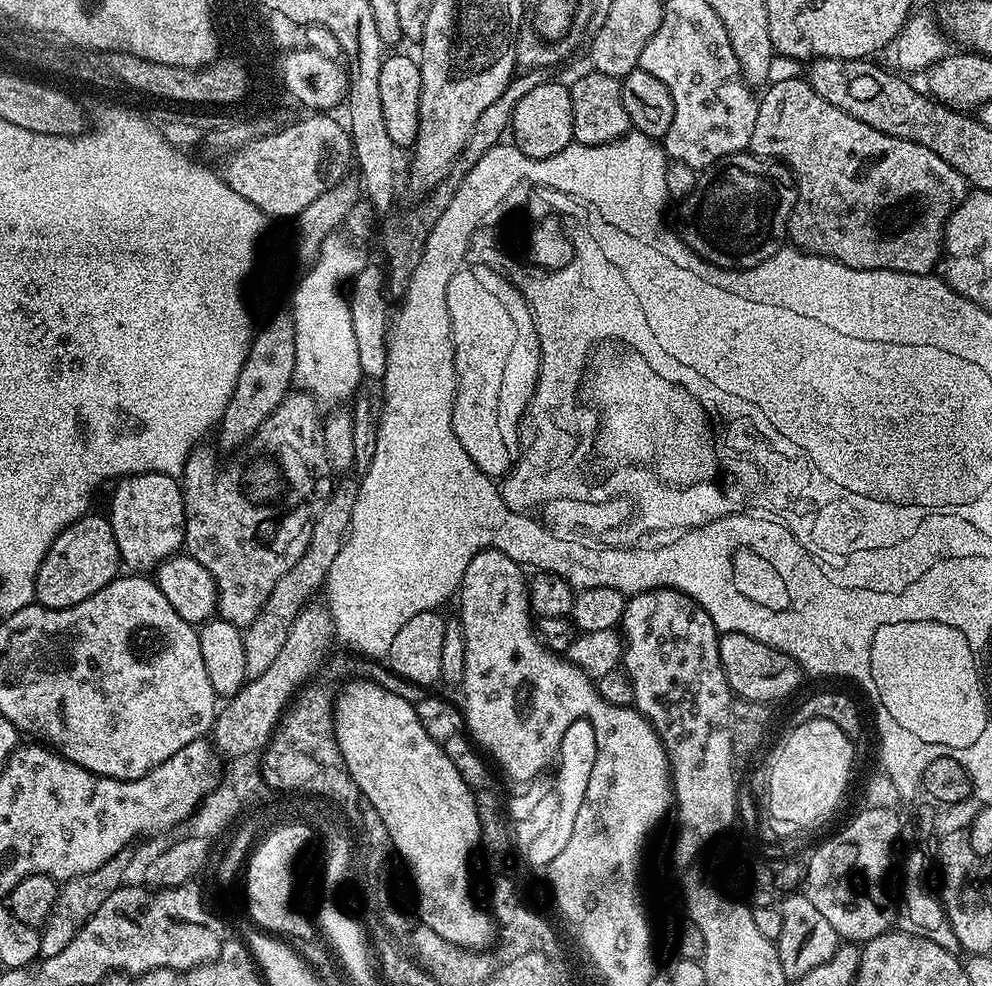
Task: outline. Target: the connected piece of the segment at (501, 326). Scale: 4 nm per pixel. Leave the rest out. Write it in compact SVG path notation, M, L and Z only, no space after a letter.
M480 266L460 268L446 286L452 345L456 363L456 397L452 429L462 448L482 474L503 478L512 471L520 453L520 422L496 422L494 406L506 378L528 378L535 390L540 373L540 348L532 312L524 295L504 279L504 286L482 286Z

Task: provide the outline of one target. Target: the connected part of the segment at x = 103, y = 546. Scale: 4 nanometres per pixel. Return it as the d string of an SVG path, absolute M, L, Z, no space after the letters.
M85 514L75 520L50 546L36 579L35 603L44 608L69 608L78 602L86 602L102 586L116 579L122 572L118 542L114 542L114 530L107 515Z

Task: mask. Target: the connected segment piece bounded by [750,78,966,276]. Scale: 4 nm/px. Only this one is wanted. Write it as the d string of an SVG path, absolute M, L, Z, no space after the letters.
M807 79L780 80L776 85L774 84L767 89L769 92L764 97L762 95L759 97L760 109L758 110L758 118L754 126L750 148L757 156L779 158L787 165L794 177L798 199L794 214L788 217L788 236L791 243L801 252L811 252L813 256L825 256L831 260L842 262L851 268L861 268L862 270L878 270L881 268L882 270L894 270L895 272L929 275L937 267L942 255L944 227L948 224L952 209L966 195L964 176L958 174L958 170L954 170L942 158L938 158L938 154L934 154L934 150L926 150L926 146L922 146L913 140L903 140L897 136L874 130L870 126L866 126L866 122L858 122L858 118L838 110L838 106L830 106L830 102L823 100L812 89Z

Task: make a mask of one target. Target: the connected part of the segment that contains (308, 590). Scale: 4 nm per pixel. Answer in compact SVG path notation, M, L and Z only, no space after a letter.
M340 478L335 481L332 492L328 495L326 506L322 506L322 510L316 515L316 521L312 523L310 530L310 542L306 542L306 550L302 550L302 558L298 558L298 562L294 562L294 566L290 566L286 570L286 574L282 574L282 578L278 578L278 586L274 586L274 590L270 590L270 598L266 598L262 610L258 610L254 622L250 622L250 626L243 629L249 677L261 675L273 665L274 658L285 645L287 634L290 633L295 618L298 617L305 604L315 597L312 595L316 591L319 593L325 587L330 566L332 566L334 558L338 556L338 552L342 550L344 539L349 533L351 514L358 491L355 479L344 479L348 478Z

